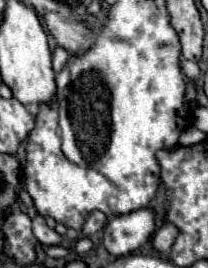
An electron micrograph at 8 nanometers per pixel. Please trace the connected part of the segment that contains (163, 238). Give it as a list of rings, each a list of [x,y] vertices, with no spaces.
[[[163,224],[151,238],[151,244],[153,244],[153,250],[157,252],[169,252],[173,240],[177,236],[177,228],[173,224]]]

